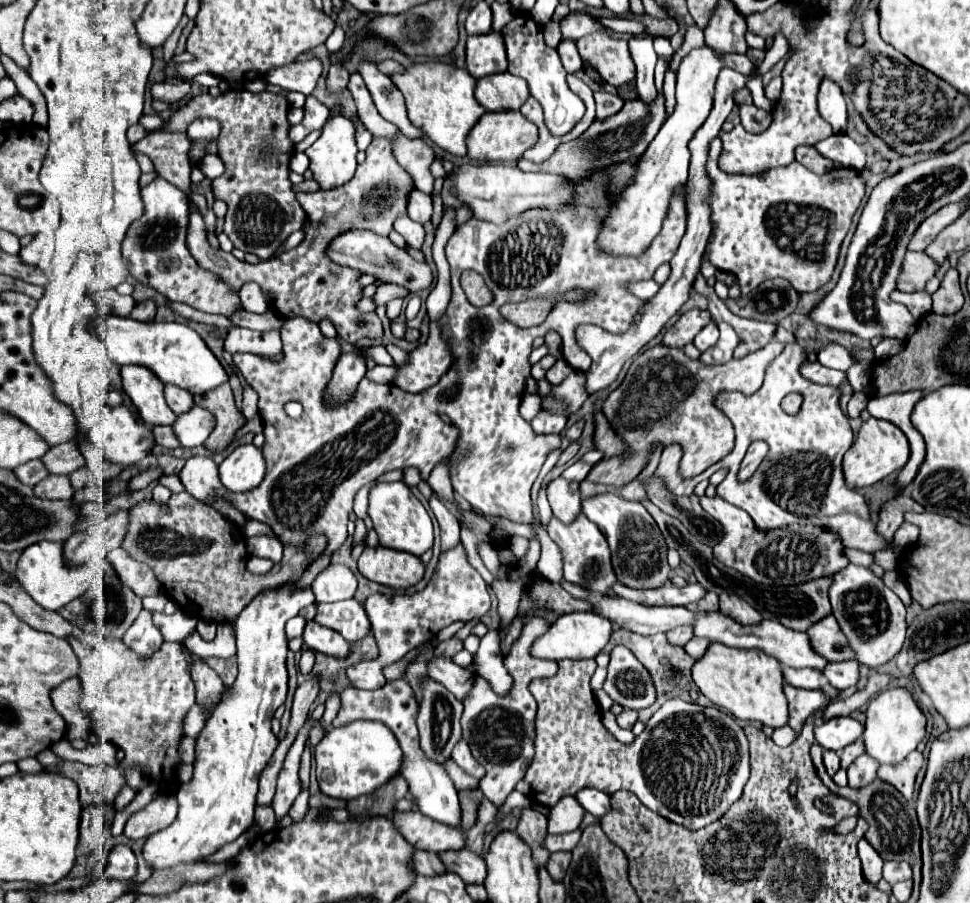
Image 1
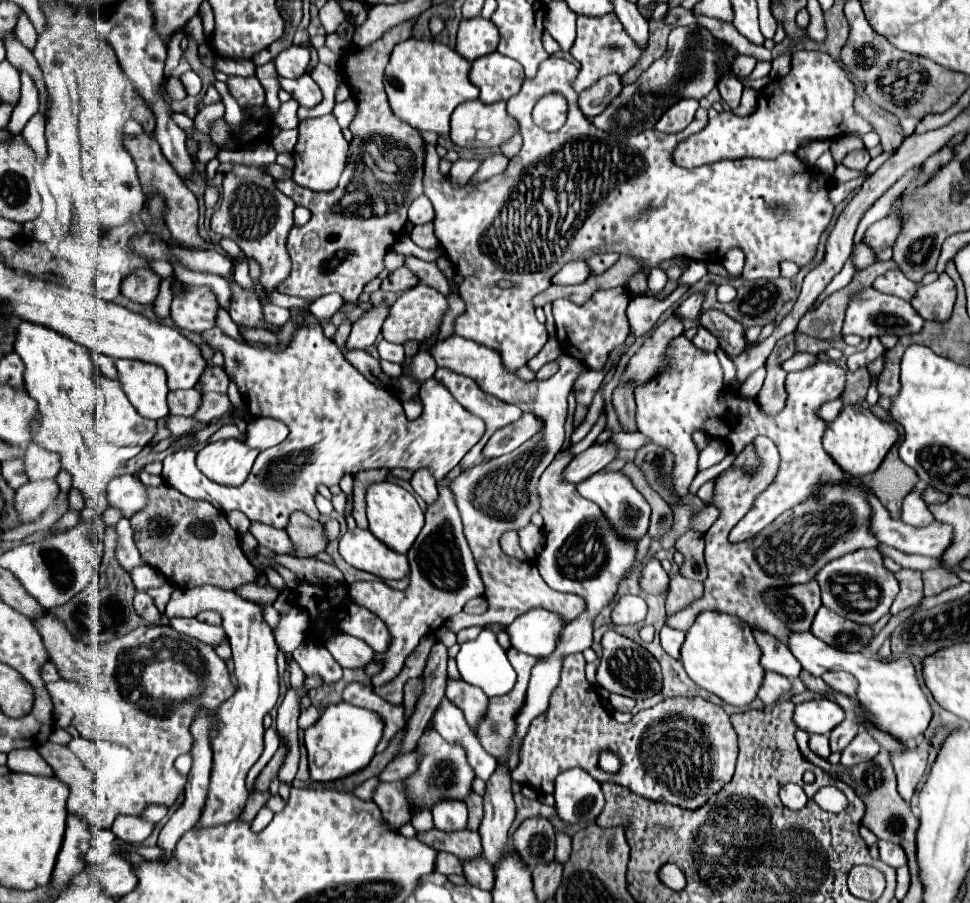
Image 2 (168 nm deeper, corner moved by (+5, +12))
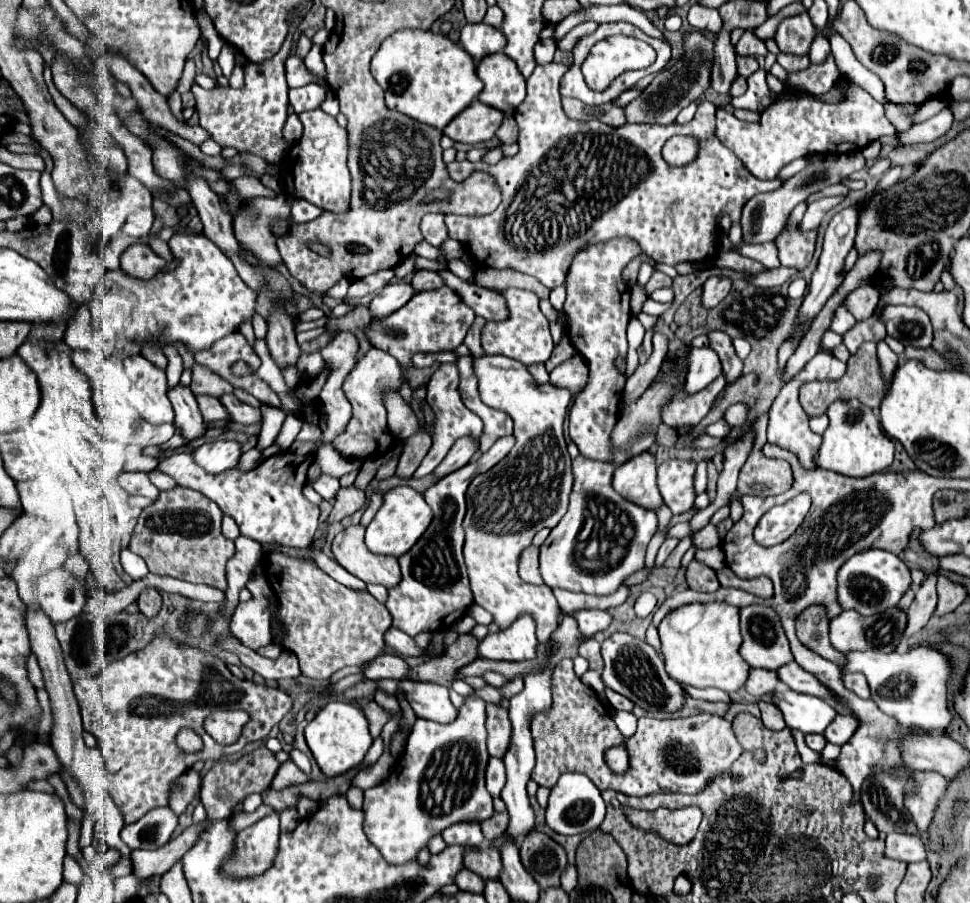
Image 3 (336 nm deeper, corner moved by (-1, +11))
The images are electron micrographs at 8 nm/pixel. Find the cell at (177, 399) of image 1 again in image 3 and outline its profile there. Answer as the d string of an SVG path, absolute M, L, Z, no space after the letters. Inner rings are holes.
M197 395L197 403L199 403L201 415L203 415L205 421L223 421L223 419L227 419L227 411L223 409L223 405L217 397Z

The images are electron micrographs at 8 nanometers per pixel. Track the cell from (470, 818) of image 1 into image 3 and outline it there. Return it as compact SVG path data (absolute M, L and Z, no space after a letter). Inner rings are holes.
M503 811L503 813L493 813L487 821L481 821L481 831L483 831L485 839L493 843L495 839L499 839L499 837L505 833L507 823L509 823L507 811Z

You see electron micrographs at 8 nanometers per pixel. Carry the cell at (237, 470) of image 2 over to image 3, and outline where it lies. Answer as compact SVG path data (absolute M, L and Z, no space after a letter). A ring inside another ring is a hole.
M209 441L193 451L193 459L207 473L225 473L239 465L241 445L237 441Z

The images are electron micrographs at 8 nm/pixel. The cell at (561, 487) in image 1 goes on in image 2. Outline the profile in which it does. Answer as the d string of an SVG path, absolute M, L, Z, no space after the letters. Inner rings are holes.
M613 440L593 444L585 452L577 454L573 462L565 468L565 480L579 484L581 480L587 480L595 472L609 466L617 458L617 454L619 454L619 446Z

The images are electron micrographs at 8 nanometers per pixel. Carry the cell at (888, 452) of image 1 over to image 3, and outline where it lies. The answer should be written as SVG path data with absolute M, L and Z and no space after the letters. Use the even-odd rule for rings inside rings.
M857 399L835 401L829 411L829 427L823 433L823 445L817 455L817 465L821 469L829 469L847 477L865 477L887 469L893 461L893 441L881 431L879 419L873 415L869 407L859 403Z

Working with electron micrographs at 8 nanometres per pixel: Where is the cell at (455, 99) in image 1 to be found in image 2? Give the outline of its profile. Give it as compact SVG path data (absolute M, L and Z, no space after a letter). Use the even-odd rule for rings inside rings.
M409 38L395 44L383 78L391 112L417 130L449 136L451 112L461 102L479 96L479 88L469 80L469 70L471 62L441 42Z

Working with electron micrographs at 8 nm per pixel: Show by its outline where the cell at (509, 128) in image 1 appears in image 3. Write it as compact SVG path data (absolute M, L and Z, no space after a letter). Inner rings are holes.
M475 101L463 113L459 113L451 121L451 125L443 129L443 133L453 141L477 145L477 143L489 141L499 129L501 121L503 121L503 113L499 109L493 109L489 105L483 105L481 101Z

